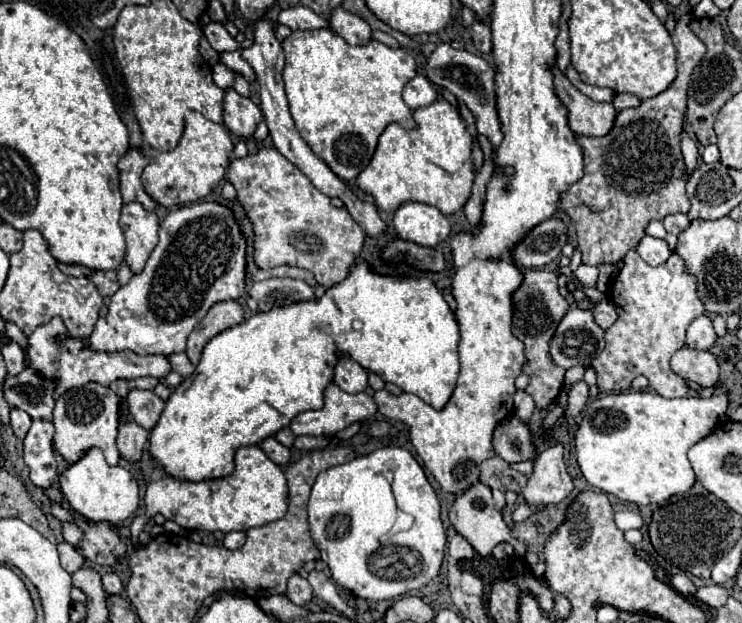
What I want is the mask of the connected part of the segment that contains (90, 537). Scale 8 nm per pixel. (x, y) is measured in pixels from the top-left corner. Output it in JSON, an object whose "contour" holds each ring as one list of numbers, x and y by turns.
{"contour":[[76,517,76,523,84,527,84,543,78,553,98,565,114,565,120,555,126,553,126,545,120,541,110,523,92,523,84,517]]}

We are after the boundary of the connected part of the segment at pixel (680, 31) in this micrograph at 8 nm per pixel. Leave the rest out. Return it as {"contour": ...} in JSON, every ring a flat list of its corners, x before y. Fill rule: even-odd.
{"contour":[[684,13,680,19,678,19,678,23,676,23,676,29,670,33,672,35,672,43,674,43,674,47,676,47,676,53,678,53,678,57,676,57,676,65,678,65,678,77,676,77,676,81,672,83,672,87,668,87,668,91,664,91,664,95,656,95,656,99,646,99,646,101,642,101,642,105,640,107,634,107,634,109,624,109,624,111,620,111,618,113,618,117,616,117,616,123,614,123,614,129,606,135,606,137,584,137,584,135,578,135,578,143,582,145,582,149,584,149,584,177,578,181,578,183,574,183,564,195,562,195,562,199,560,199,560,205,562,205,562,209,566,211,566,215,574,221,574,225,576,225,576,233,578,233,578,249,582,251,582,263,584,265,602,265,602,263,620,263,622,261,622,257,630,251,630,249,636,249,638,247,638,243,640,243,640,239,644,237,644,229,646,229,646,225,648,225,648,221,650,219,664,219,666,215,672,215,672,213,686,213,688,209,690,209,690,203,688,203,688,197,686,197,686,179,684,179,684,173,686,173,686,167,684,167,684,159,682,159,682,153,680,153,680,131,682,131,682,123,684,123,684,111,686,111,686,91,688,91,688,83,690,83,690,75,692,75,692,71,694,71,694,67,700,63,700,59,702,59,702,55,704,55,704,51,706,51,706,47,704,47,704,43,692,33,692,29,690,29,690,21,694,19,694,15,692,13]]}

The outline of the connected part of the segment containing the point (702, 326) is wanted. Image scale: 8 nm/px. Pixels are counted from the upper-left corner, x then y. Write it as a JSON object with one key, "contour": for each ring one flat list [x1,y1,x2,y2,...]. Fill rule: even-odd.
{"contour":[[708,315,694,319,686,331,686,347,708,351,716,341,716,333]]}

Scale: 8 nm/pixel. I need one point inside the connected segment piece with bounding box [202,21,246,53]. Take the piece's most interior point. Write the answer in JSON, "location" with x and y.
{"location":[218,37]}

